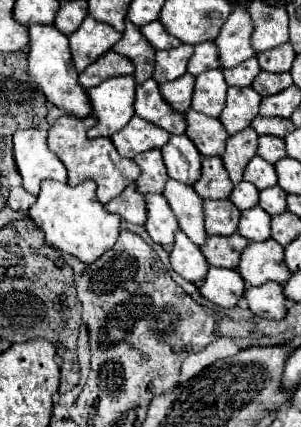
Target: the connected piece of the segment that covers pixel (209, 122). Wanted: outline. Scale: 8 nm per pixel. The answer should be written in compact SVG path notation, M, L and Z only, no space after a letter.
M194 109L186 111L186 135L204 157L210 155L220 157L224 153L224 143L228 133L222 127L222 123L214 117L208 117Z

